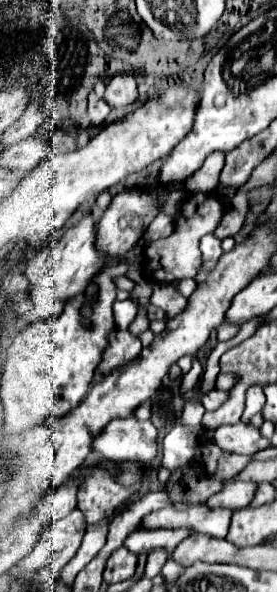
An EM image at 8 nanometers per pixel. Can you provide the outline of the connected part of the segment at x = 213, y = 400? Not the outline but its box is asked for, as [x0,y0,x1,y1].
[203,389,229,411]

